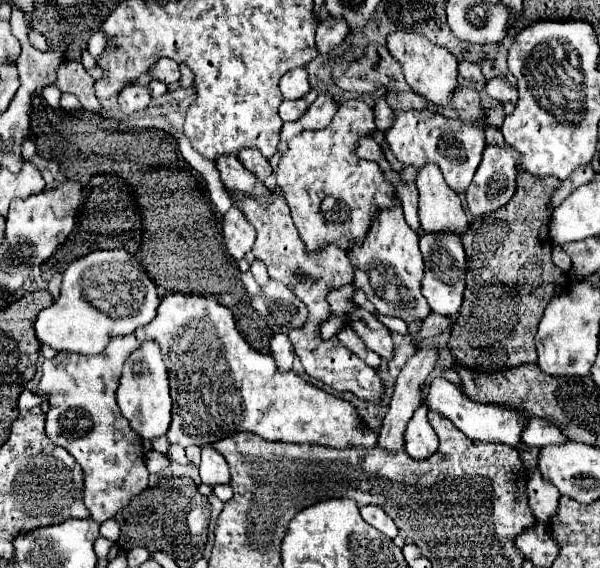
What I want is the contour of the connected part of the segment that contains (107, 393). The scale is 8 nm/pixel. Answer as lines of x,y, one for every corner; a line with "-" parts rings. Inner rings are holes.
124,335
112,339
100,355
88,357
78,353
58,353
54,359
44,361
42,369
44,375
40,379
38,391
50,395
50,411
46,415
46,435
52,443
70,451
70,455
80,463
84,471
84,505
90,511
90,517
96,523
104,523
112,519
122,507
130,503
134,495
148,487
148,469
146,469
146,455
142,447
140,435
130,429
124,421
118,405
116,405
116,389
122,375
122,365
132,351
140,347
140,341
134,335

